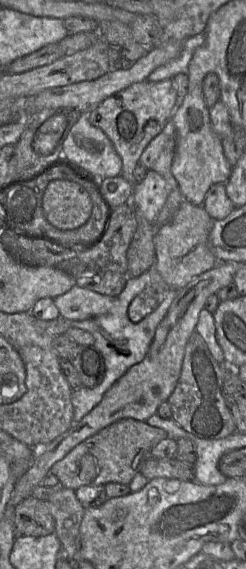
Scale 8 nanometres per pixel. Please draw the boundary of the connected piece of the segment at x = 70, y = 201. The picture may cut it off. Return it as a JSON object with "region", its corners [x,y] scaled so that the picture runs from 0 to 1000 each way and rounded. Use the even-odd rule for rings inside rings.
{"region":[[[220,316],[183,332],[175,373],[228,401],[297,404],[341,395],[370,380],[374,351],[309,320]]]}

